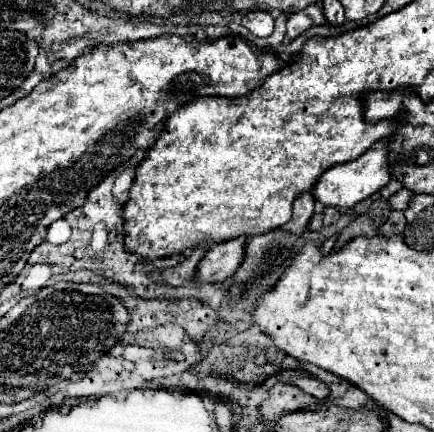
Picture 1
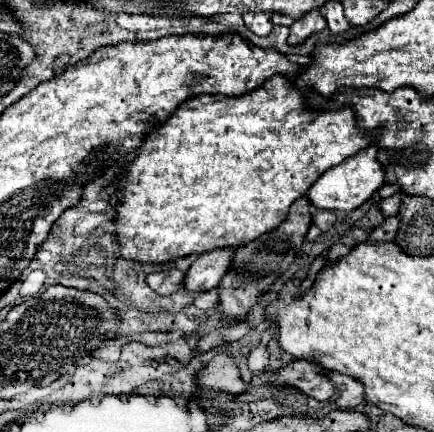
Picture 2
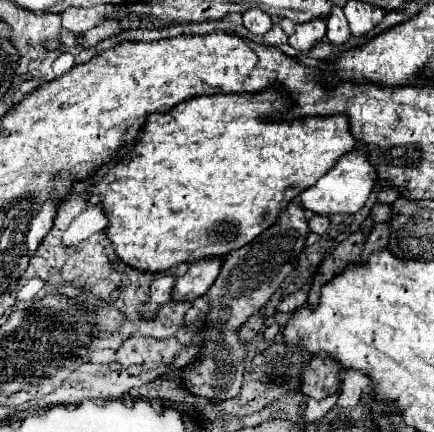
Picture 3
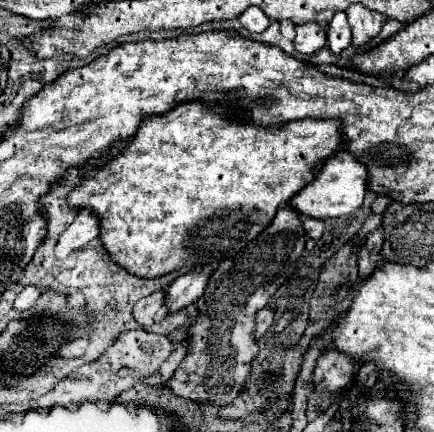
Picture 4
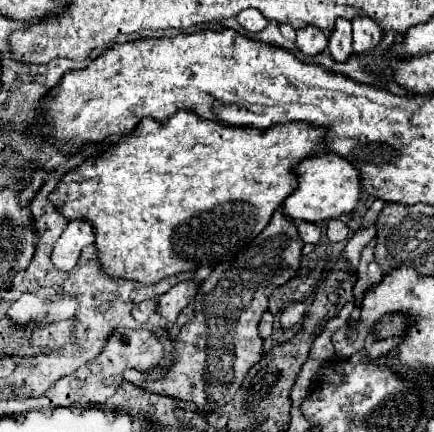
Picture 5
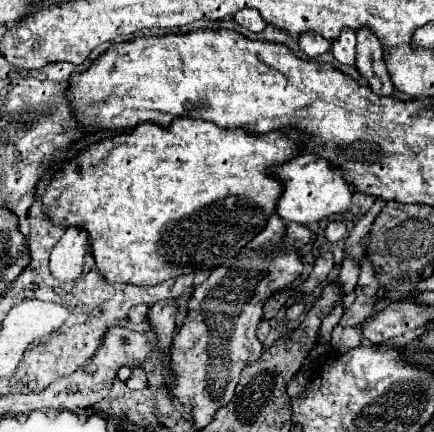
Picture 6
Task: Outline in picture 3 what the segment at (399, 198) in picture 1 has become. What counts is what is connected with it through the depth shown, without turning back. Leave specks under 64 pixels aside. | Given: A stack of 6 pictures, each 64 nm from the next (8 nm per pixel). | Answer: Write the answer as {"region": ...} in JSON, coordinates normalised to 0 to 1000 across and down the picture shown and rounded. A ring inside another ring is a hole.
{"region":[[[862,472],[857,505],[862,514],[894,514],[903,505],[903,472]]]}

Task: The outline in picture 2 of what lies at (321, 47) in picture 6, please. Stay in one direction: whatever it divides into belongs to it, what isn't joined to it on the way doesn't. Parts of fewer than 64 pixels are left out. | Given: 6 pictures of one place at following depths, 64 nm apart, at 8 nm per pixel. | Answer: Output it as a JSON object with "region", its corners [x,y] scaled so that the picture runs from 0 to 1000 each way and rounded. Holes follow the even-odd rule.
{"region":[[[710,28],[710,37],[696,37],[691,46],[677,46],[677,56],[668,60],[668,83],[664,83],[664,102],[691,102],[696,93],[705,93],[714,79],[737,74],[751,65],[751,46],[737,28]]]}

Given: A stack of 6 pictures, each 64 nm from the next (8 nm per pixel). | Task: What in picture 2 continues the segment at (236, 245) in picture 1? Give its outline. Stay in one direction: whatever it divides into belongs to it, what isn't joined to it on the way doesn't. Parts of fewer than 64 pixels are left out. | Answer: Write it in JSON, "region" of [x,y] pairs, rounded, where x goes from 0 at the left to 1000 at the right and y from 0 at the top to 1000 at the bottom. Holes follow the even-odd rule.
{"region":[[[498,574],[488,583],[461,588],[447,611],[433,620],[424,662],[438,676],[452,671],[488,671],[507,657],[507,648],[521,634],[521,620],[535,616],[535,593],[544,574]]]}

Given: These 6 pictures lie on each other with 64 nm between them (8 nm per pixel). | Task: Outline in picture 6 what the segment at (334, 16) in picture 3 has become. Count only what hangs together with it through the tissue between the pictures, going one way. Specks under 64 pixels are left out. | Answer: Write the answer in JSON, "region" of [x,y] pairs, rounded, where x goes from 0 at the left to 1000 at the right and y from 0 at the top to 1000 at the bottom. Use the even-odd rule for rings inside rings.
{"region":[[[788,65],[783,83],[774,93],[765,93],[765,130],[788,144],[788,148],[816,148],[816,130],[820,130],[820,83],[806,65]]]}

